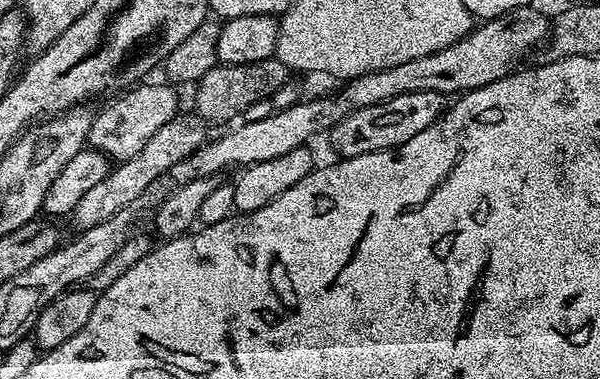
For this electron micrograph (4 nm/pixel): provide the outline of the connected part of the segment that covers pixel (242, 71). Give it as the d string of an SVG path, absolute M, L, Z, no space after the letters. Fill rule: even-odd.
M275 58L250 62L246 65L217 63L215 68L206 70L206 74L202 74L202 78L197 80L194 85L194 91L196 91L195 115L209 125L224 123L227 125L229 122L243 117L246 106L250 106L254 102L271 100L274 93L289 80L290 69L281 60Z

